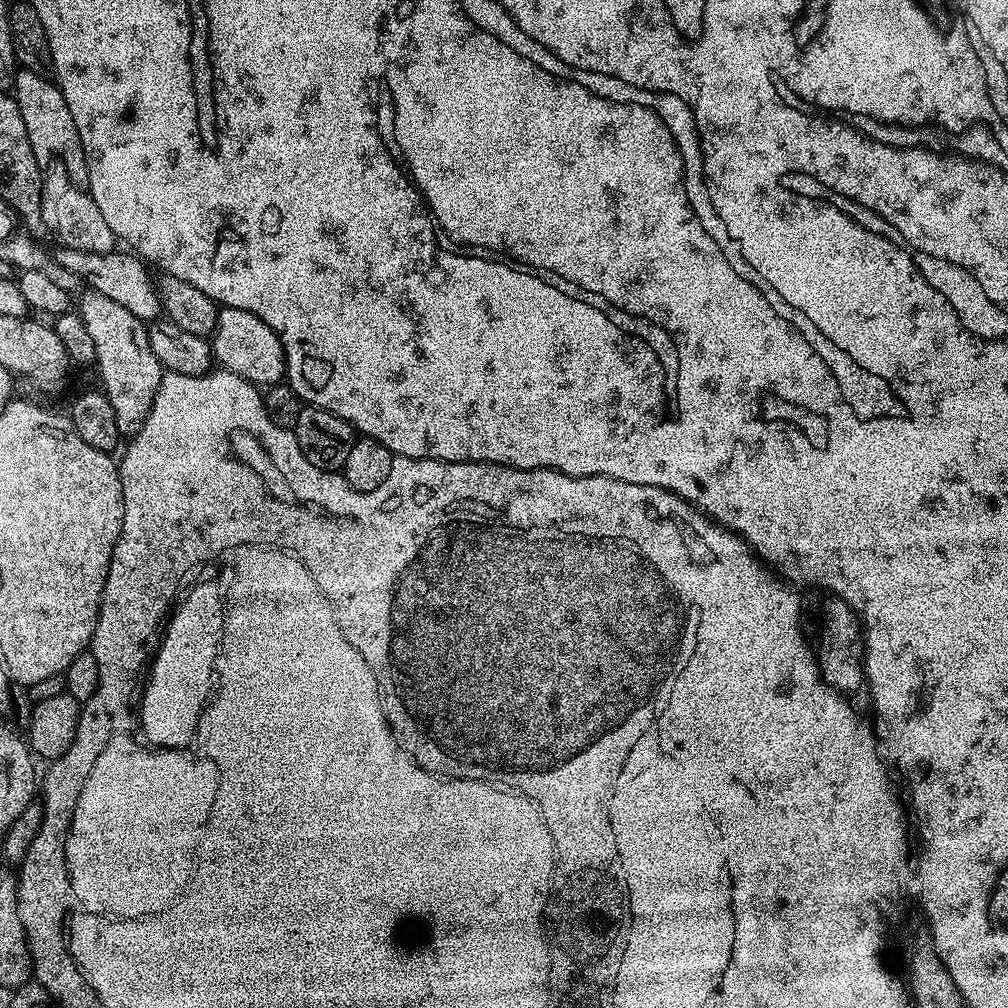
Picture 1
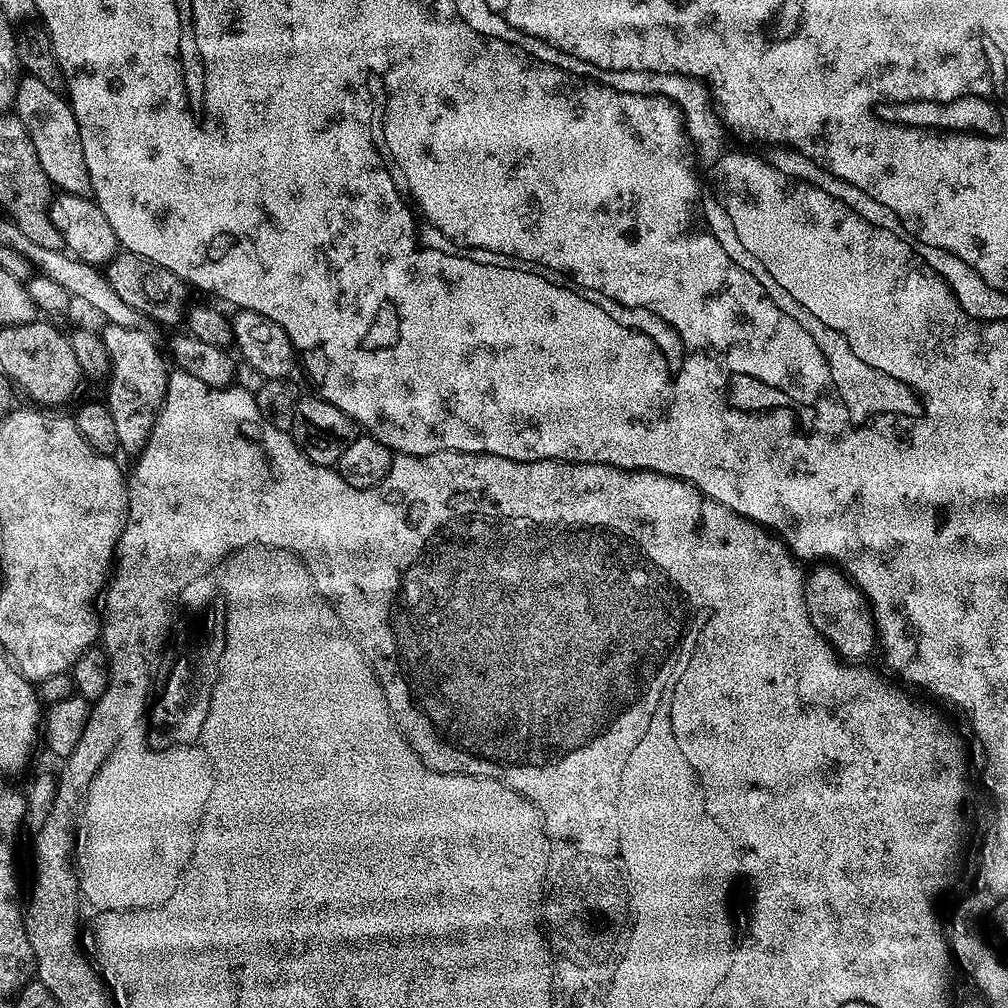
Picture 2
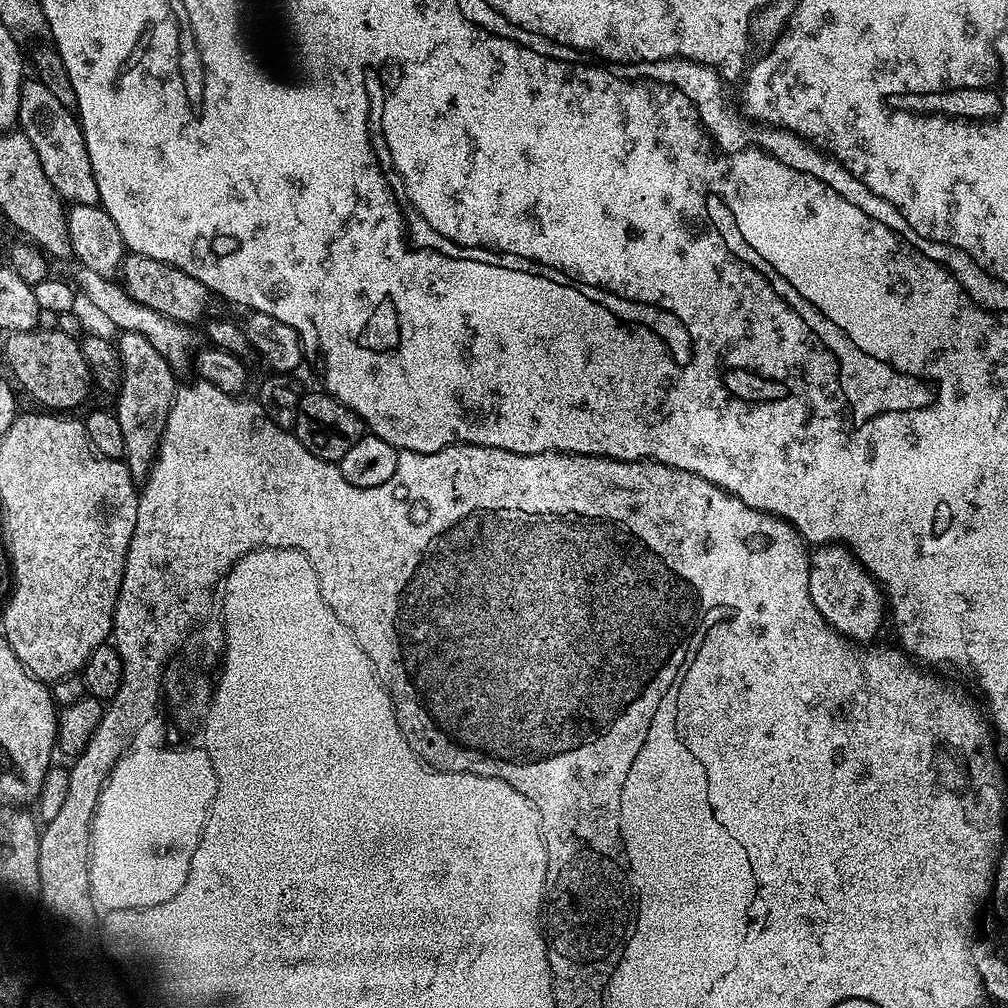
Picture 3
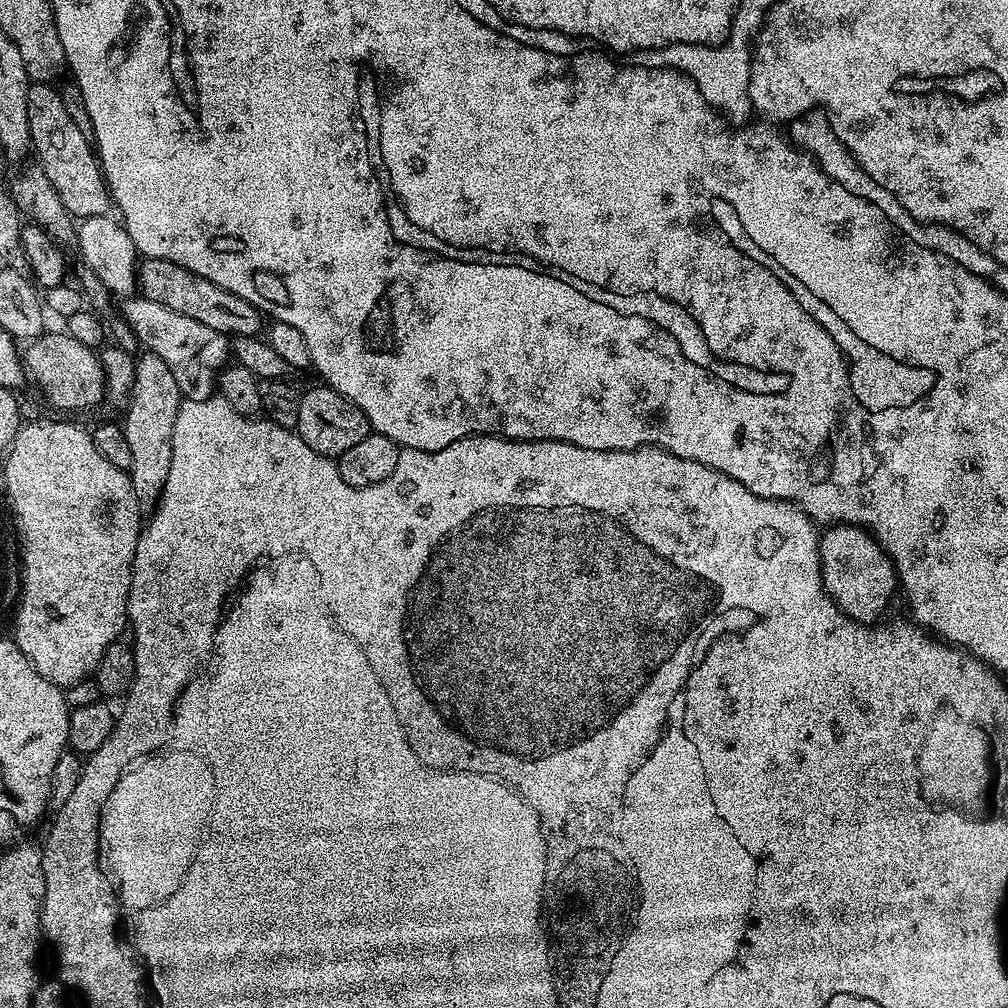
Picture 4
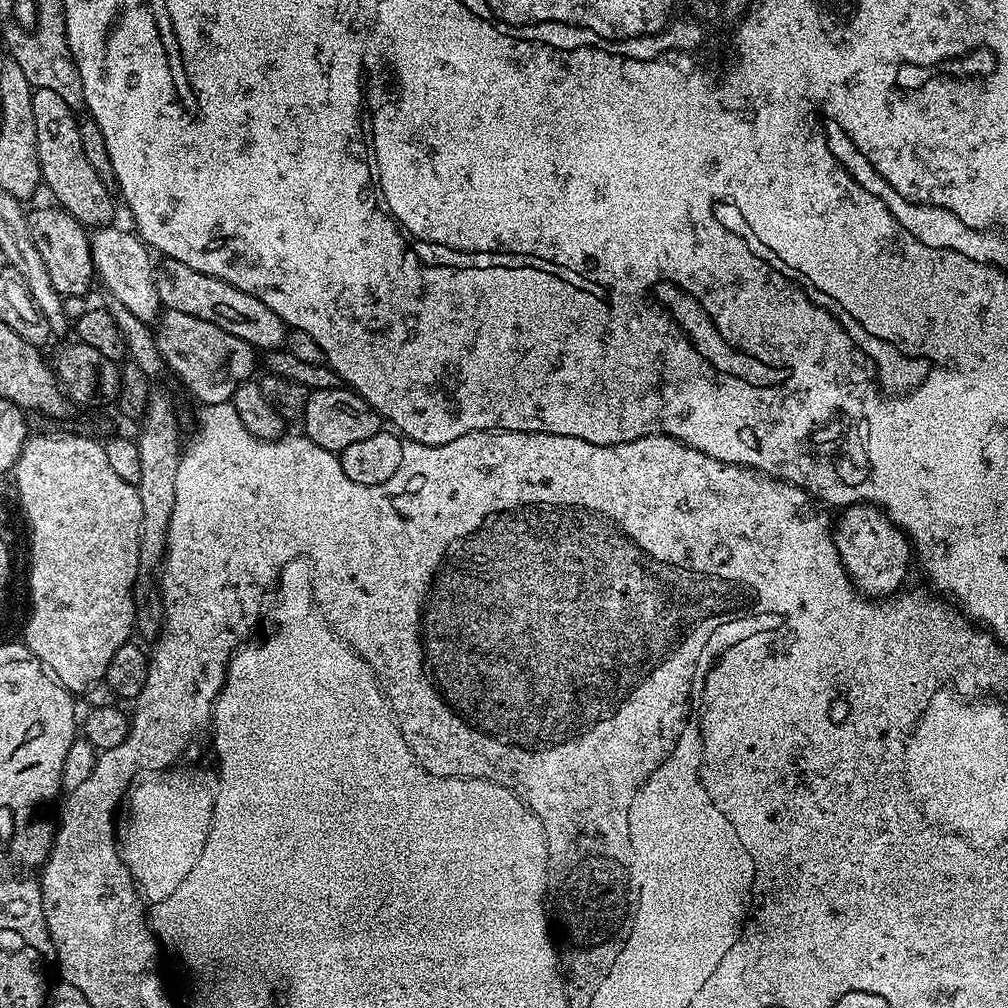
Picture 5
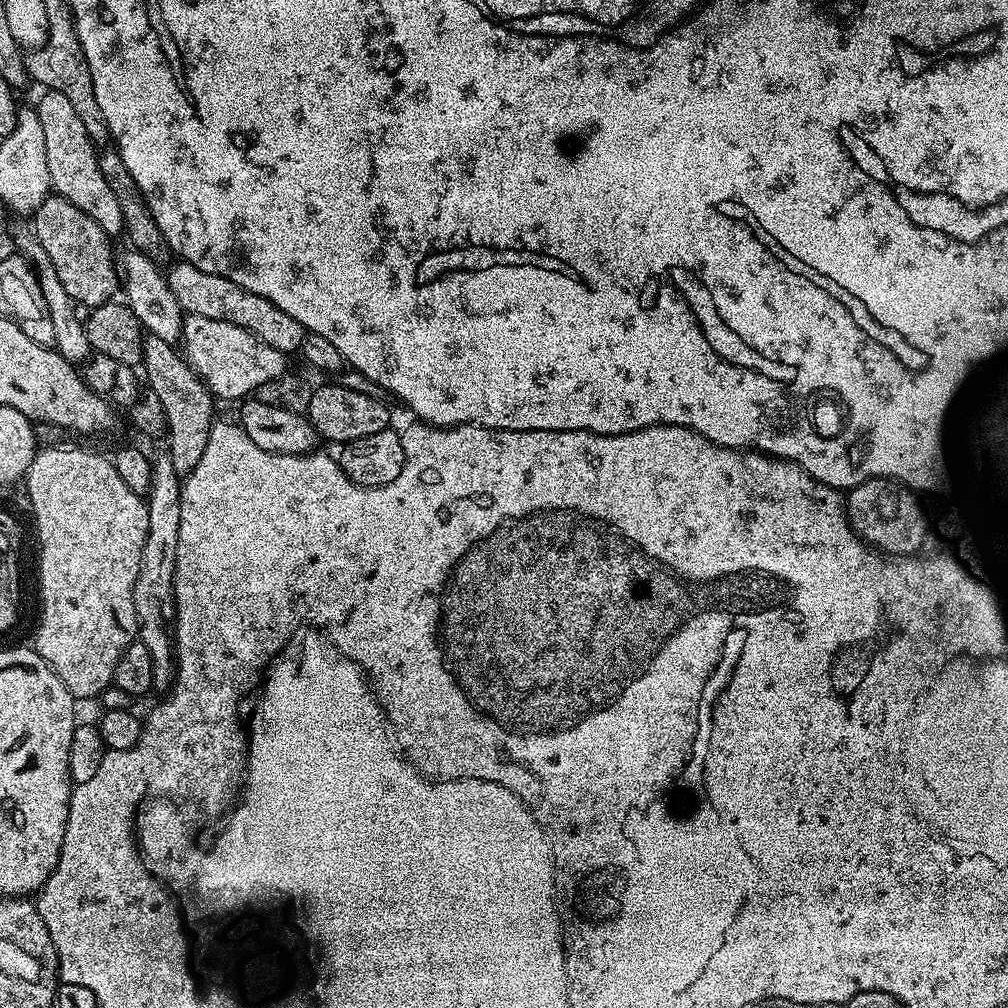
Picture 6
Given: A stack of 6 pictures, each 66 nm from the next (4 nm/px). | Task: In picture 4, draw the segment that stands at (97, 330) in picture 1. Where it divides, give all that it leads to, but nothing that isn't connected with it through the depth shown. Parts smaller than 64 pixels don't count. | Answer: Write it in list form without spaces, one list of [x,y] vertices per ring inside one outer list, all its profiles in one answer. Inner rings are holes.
[[[141,351],[135,357],[135,362],[134,390],[128,400],[128,407],[122,412],[122,427],[126,443],[130,445],[130,466],[126,471],[132,479],[132,489],[141,509],[152,510],[160,500],[166,478],[170,474],[174,422],[178,418],[182,397],[178,382],[174,382],[174,374],[170,374],[166,362],[162,362],[158,354]]]

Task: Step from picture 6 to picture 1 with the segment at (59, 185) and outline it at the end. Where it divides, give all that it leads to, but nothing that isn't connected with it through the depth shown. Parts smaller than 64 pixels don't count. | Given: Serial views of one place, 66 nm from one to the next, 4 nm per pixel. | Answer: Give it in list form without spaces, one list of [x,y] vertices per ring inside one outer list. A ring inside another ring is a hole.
[[[31,70],[17,71],[14,81],[14,99],[21,111],[26,132],[36,156],[57,156],[64,172],[68,175],[67,183],[71,187],[87,189],[88,167],[86,154],[82,150],[82,142],[78,138],[78,126],[74,126],[74,114],[70,114],[70,106],[66,106],[66,98],[62,90],[47,75]]]

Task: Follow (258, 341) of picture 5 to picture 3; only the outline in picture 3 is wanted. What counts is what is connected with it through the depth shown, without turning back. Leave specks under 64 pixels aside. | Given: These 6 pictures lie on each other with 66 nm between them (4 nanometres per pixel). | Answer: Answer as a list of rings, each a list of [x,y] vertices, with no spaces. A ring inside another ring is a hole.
[[[125,255],[118,271],[118,280],[125,294],[134,298],[134,302],[142,302],[142,306],[150,306],[150,310],[158,310],[158,314],[189,326],[195,325],[195,320],[203,321],[214,301],[214,293],[202,286],[198,278],[190,278],[190,274],[166,262],[158,262],[158,258]]]

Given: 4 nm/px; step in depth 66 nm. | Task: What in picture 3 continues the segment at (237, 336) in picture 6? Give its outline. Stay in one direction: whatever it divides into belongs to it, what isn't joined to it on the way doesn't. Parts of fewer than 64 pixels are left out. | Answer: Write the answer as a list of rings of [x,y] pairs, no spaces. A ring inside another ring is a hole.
[[[81,266],[76,270],[74,284],[79,295],[90,298],[90,302],[95,302],[110,317],[110,322],[114,322],[117,330],[142,334],[142,338],[146,338],[146,342],[150,342],[150,346],[154,346],[154,350],[158,350],[158,354],[162,354],[166,358],[166,362],[171,366],[173,372],[183,374],[187,368],[190,368],[194,360],[194,347],[192,348],[193,329],[189,325],[166,318],[162,314],[158,314],[158,310],[150,310],[150,306],[142,306],[142,302],[134,302],[134,298],[126,295],[123,287],[115,279]]]

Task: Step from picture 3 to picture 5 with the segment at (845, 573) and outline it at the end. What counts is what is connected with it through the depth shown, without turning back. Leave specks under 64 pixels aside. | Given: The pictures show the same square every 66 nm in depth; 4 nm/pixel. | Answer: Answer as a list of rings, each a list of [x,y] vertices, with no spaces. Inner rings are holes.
[[[849,504],[837,516],[840,517],[835,517],[832,541],[838,550],[844,571],[851,578],[856,591],[868,598],[887,598],[899,593],[902,588],[900,583],[908,576],[908,563],[911,565],[914,560],[912,545],[900,525],[895,524],[874,504]]]

